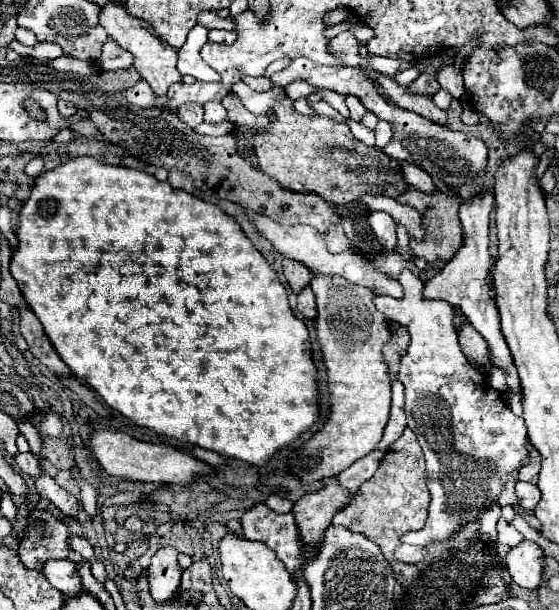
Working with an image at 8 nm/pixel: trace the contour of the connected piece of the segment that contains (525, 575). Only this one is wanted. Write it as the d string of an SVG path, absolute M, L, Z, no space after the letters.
M522 541L506 555L506 569L512 581L526 589L536 589L542 573L542 549L536 543Z

